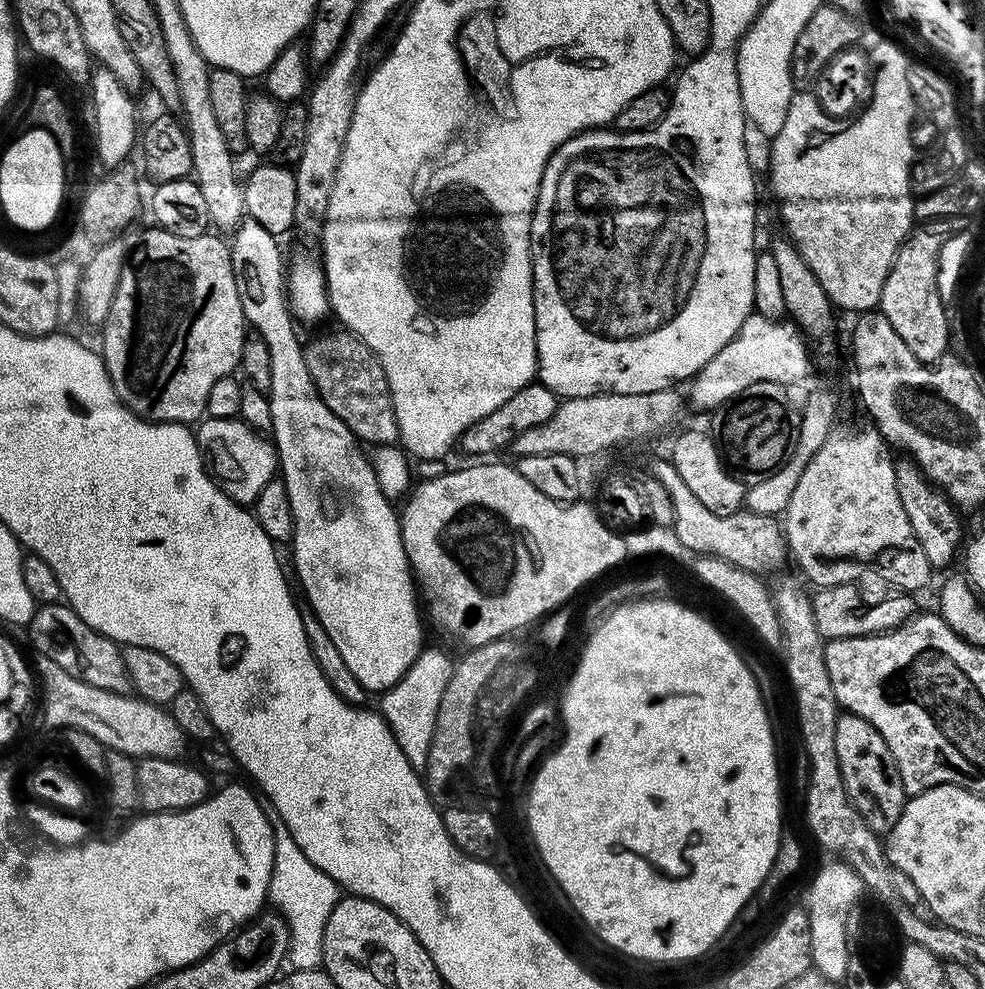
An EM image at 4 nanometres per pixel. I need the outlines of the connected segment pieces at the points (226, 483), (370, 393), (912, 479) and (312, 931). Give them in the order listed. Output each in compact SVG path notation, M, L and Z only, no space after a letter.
M208 416L199 421L194 435L196 445L200 448L200 455L204 457L205 465L215 480L216 487L241 506L253 505L262 487L266 486L268 481L275 479L279 471L278 451L274 442L249 427L240 418Z
M339 331L320 336L304 346L306 366L315 388L326 406L346 424L359 441L368 442L372 444L371 446L393 445L399 439L399 432L385 371L382 370L377 356L361 339L350 331Z
M902 456L896 460L895 485L898 489L898 498L902 501L903 510L918 538L919 546L926 554L934 570L946 567L957 556L961 547L962 528L956 506L945 495L943 489L937 488L920 468L911 460L911 457Z
M261 795L259 797L262 810L274 830L274 866L268 883L268 900L271 907L285 920L289 928L289 948L287 963L296 970L319 969L324 963L322 938L326 934L326 922L330 922L330 914L334 906L342 899L342 889L335 884L306 854L294 838L290 838L290 830L286 830L286 822L278 818L278 810L274 810L274 802Z

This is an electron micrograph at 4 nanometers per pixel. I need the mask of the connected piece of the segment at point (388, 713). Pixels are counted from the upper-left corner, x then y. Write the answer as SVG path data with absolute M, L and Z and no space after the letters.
M425 647L408 673L379 697L380 715L390 726L398 746L402 746L402 754L406 754L406 758L417 770L423 769L430 754L430 742L438 718L438 702L442 702L442 690L446 690L446 682L450 682L453 669L454 663L442 649Z

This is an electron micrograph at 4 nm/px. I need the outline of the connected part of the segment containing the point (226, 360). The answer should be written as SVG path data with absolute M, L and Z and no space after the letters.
M149 226L140 240L140 245L137 248L135 245L129 251L128 259L124 262L124 269L118 278L118 290L114 294L114 302L110 306L110 314L102 325L102 331L104 331L102 355L116 396L123 402L125 408L129 408L141 420L151 420L157 424L195 425L206 413L206 402L210 398L210 389L213 388L214 382L218 382L218 378L233 375L237 371L246 335L246 321L241 299L238 296L238 282L234 282L232 249L227 239L215 235L181 238L179 234L170 234L161 228Z

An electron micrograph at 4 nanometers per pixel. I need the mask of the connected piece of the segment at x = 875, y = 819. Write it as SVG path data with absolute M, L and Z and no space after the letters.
M844 712L838 718L834 726L834 745L849 802L870 830L877 834L888 833L894 822L898 822L906 799L898 766L890 754L890 746L886 746L882 734L878 734L878 730L874 730L866 718L852 712Z

